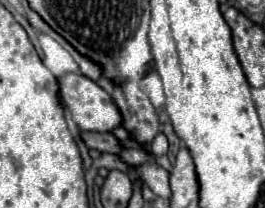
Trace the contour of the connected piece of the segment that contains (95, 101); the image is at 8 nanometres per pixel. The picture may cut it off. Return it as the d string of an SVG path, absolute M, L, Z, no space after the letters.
M66 73L58 77L58 91L62 105L82 131L112 131L120 125L120 113L112 97L94 81L80 73Z

